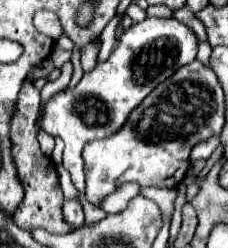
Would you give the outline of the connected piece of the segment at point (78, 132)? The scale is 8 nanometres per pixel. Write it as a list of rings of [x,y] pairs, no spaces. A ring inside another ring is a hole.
[[[147,17],[141,23],[133,23],[123,35],[117,47],[111,51],[111,57],[91,73],[85,73],[83,79],[67,91],[53,95],[43,111],[41,129],[53,133],[65,141],[63,167],[71,173],[71,181],[79,193],[85,189],[85,171],[81,151],[89,141],[111,137],[117,133],[133,109],[155,89],[161,81],[171,77],[179,67],[191,63],[197,57],[197,37],[195,33],[179,23],[175,17]]]

